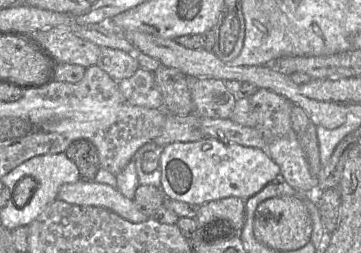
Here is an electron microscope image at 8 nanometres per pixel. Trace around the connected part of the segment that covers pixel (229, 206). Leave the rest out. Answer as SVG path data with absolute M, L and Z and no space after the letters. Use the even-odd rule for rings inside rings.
M226 197L214 200L203 206L168 199L165 206L169 207L179 218L195 218L199 231L219 223L228 223L231 231L240 233L246 220L246 203L239 197Z

